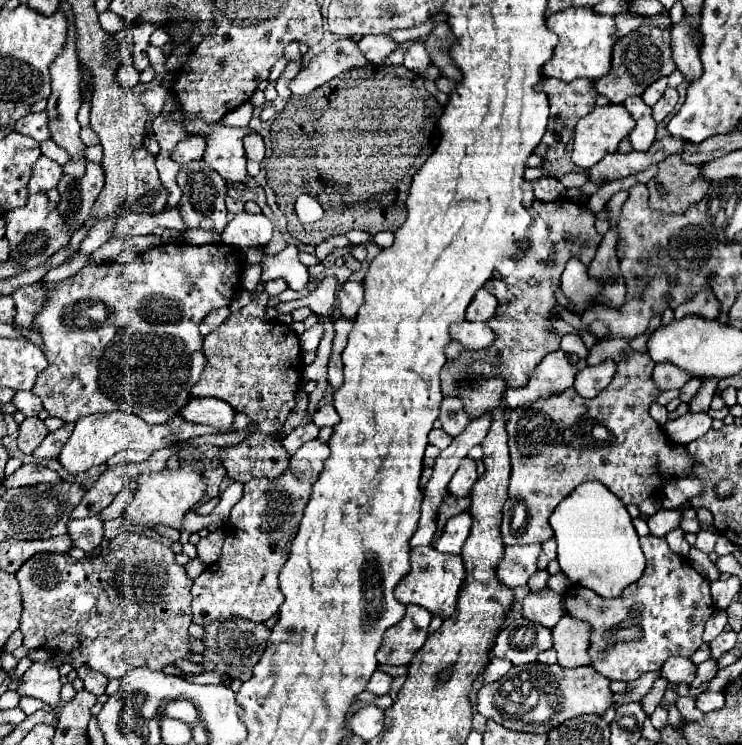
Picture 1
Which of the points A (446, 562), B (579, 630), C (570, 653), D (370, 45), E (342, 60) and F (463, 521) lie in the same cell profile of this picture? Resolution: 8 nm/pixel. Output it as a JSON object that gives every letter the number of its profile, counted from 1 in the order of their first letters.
{"A":1,"B":2,"C":2,"D":3,"E":4,"F":5}

